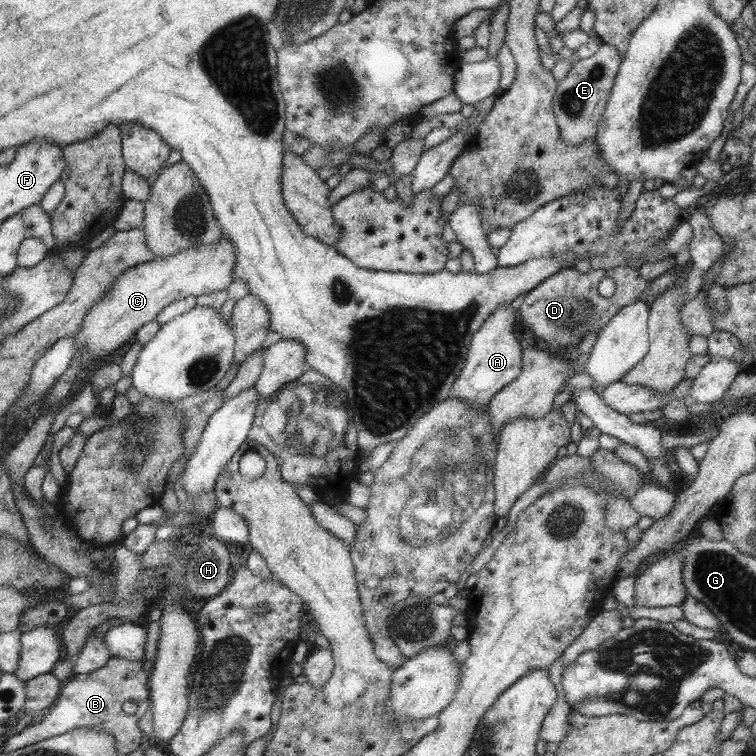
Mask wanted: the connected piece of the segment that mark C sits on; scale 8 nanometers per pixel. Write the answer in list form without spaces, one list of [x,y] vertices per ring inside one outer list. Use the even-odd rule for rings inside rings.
[[[221,232],[219,240],[213,244],[179,250],[167,258],[153,258],[123,271],[111,283],[107,293],[103,293],[103,297],[99,297],[99,301],[85,314],[79,331],[73,335],[75,355],[77,352],[83,354],[77,361],[79,369],[85,368],[91,360],[111,354],[127,340],[134,339],[135,331],[146,322],[155,320],[169,302],[226,289],[233,280],[233,263],[233,244]]]

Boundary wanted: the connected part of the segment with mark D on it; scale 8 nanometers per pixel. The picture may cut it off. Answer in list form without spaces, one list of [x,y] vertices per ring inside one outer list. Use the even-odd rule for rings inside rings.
[[[581,265],[565,266],[543,282],[539,282],[523,298],[517,309],[518,321],[529,328],[536,341],[549,344],[552,348],[559,346],[573,347],[589,332],[599,332],[623,306],[641,300],[648,282],[639,275],[638,269],[625,265],[609,268],[609,270],[584,270]],[[607,276],[615,284],[614,293],[610,297],[600,296],[596,286]]]

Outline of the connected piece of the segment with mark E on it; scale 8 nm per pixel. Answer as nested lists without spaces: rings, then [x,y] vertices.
[[[602,43],[593,56],[574,62],[564,80],[556,85],[556,92],[552,97],[552,110],[559,127],[559,137],[567,145],[579,145],[587,139],[595,138],[597,123],[607,103],[607,96],[613,87],[621,60],[613,46]]]

